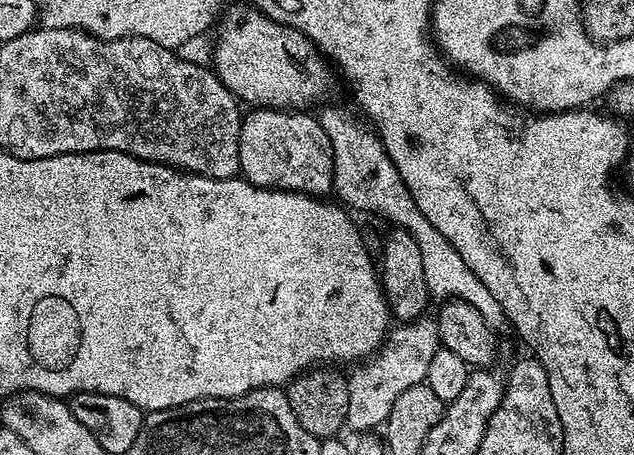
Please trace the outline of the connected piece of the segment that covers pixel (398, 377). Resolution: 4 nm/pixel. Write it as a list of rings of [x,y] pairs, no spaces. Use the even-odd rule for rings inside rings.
[[[422,318],[402,323],[392,329],[387,348],[388,344],[389,364],[373,358],[354,367],[353,373],[348,373],[349,397],[345,415],[345,428],[348,431],[363,434],[367,428],[380,429],[391,414],[391,406],[395,406],[395,398],[399,398],[403,390],[411,390],[411,386],[425,383],[427,366],[431,366],[431,358],[435,358],[439,347],[437,321],[433,318]]]

